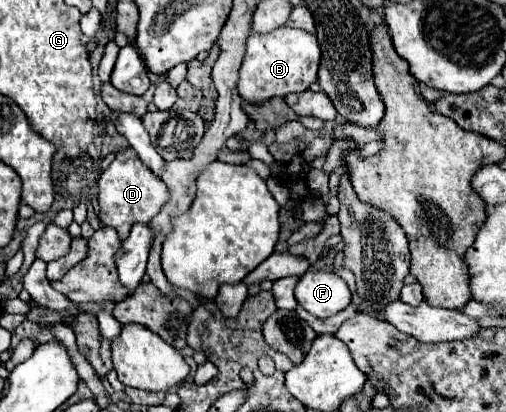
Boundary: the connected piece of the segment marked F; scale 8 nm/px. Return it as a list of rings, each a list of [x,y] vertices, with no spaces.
[[[308,269],[296,285],[296,301],[314,317],[330,317],[350,305],[350,289],[330,271]]]

